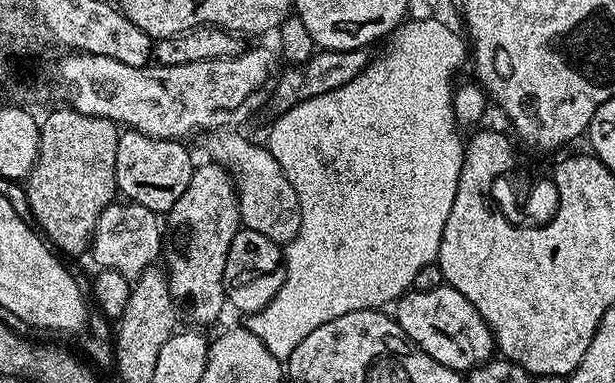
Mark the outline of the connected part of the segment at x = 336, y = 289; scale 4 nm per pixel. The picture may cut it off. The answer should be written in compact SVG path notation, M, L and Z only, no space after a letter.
M435 17L432 19L410 19L403 22L402 26L397 31L389 36L388 42L385 44L386 52L383 55L375 54L371 61L361 73L356 77L352 77L352 81L348 81L348 85L340 85L340 89L332 89L332 93L320 93L320 97L312 97L308 101L300 101L300 105L296 105L292 109L281 112L277 116L278 120L270 127L270 140L268 146L272 157L276 157L276 161L280 161L280 169L284 169L284 177L288 177L292 189L296 189L296 197L300 201L300 229L296 233L296 237L292 242L285 244L284 258L286 261L286 276L284 277L284 285L280 285L280 289L276 293L276 297L272 297L272 301L264 309L260 309L255 315L247 315L244 319L244 326L247 331L256 333L256 337L260 337L260 341L264 341L264 345L268 345L268 353L272 353L272 357L276 357L280 361L285 361L290 358L290 354L296 349L296 345L300 345L300 341L304 341L304 337L308 337L308 333L312 333L312 329L320 329L320 325L328 325L328 321L336 321L336 317L344 317L344 313L352 313L353 311L369 311L371 309L382 309L387 305L393 304L395 301L402 298L407 291L411 290L416 281L416 273L420 273L420 269L424 269L424 265L435 262L440 249L440 237L444 237L444 224L448 221L448 213L452 213L452 201L456 201L456 185L460 177L460 169L462 168L462 157L464 154L463 140L458 140L458 131L460 132L459 124L454 122L454 89L456 80L454 74L458 71L458 66L462 62L467 62L468 47L462 39L449 27L446 23L441 23L441 18Z

